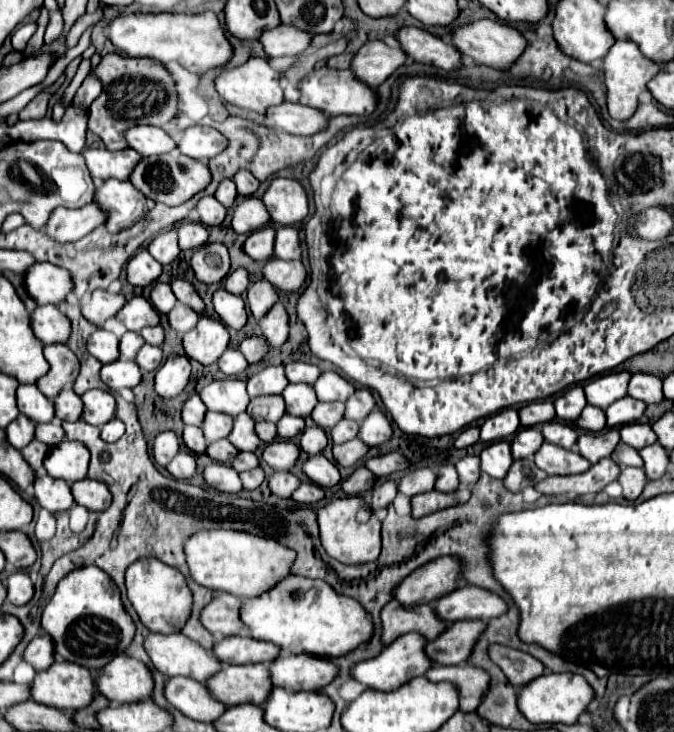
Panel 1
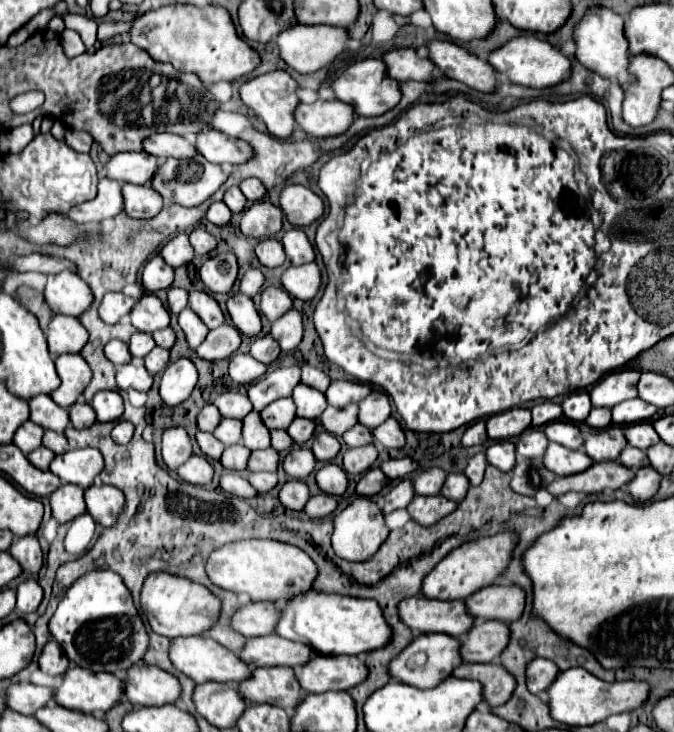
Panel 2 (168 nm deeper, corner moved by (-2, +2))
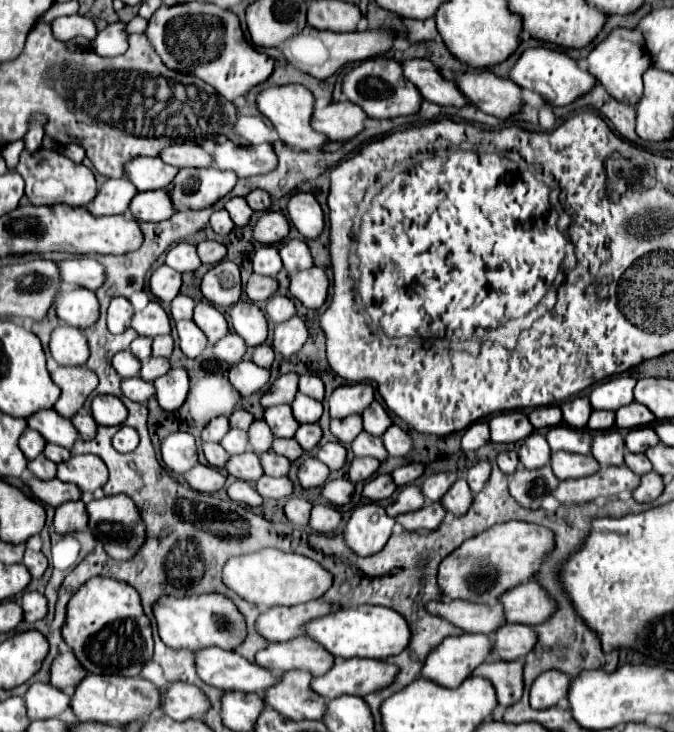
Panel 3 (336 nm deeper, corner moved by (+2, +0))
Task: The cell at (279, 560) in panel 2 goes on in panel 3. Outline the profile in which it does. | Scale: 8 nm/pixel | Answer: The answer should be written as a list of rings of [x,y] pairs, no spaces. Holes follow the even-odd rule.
[[[262,548],[252,554],[228,558],[228,564],[222,568],[222,582],[246,602],[258,604],[262,608],[272,608],[296,606],[320,598],[332,586],[332,576],[318,562],[302,554],[282,552],[278,548]]]

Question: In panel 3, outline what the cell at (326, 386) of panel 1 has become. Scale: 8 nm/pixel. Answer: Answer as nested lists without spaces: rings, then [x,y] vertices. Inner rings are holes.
[[[346,384],[338,386],[330,398],[328,408],[332,418],[344,418],[348,414],[360,414],[368,404],[374,400],[374,388],[372,384]]]

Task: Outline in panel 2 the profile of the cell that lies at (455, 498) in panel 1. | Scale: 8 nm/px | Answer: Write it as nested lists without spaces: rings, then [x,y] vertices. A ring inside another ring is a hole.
[[[416,496],[406,510],[412,516],[412,520],[420,526],[432,526],[450,512],[454,512],[456,506],[456,502],[444,496]]]

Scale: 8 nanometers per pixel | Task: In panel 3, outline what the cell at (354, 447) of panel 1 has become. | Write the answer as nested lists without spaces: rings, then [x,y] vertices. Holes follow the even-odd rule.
[[[354,458],[350,462],[350,482],[362,482],[368,480],[376,470],[378,470],[380,462],[376,458]]]

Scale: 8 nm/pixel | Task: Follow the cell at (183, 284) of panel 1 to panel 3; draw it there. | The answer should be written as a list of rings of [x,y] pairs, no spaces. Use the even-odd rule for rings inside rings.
[[[202,300],[202,302],[196,304],[196,308],[194,308],[194,322],[208,336],[210,344],[214,344],[216,340],[220,340],[228,332],[226,318],[220,314],[220,310],[216,306],[212,306],[206,300]]]

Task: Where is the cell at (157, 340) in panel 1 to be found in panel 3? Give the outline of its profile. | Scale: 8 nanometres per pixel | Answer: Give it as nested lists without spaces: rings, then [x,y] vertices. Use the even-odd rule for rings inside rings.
[[[170,334],[156,336],[154,344],[152,344],[152,356],[164,356],[164,358],[168,358],[172,354],[172,348],[174,348],[174,340],[172,340]]]

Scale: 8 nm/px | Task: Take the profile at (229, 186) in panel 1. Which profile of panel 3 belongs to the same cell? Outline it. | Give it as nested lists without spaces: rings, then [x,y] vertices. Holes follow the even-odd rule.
[[[240,196],[230,198],[224,208],[228,210],[228,214],[230,214],[230,218],[232,218],[232,222],[234,222],[236,226],[246,226],[246,224],[250,222],[252,210],[250,210],[250,206],[246,204],[244,198],[240,198]]]

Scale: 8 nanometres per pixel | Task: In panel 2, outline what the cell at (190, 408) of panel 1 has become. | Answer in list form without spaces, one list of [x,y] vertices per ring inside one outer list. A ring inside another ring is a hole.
[[[206,404],[198,416],[198,428],[202,432],[214,432],[216,426],[220,424],[220,420],[222,420],[222,416],[220,416],[218,408],[214,404]]]

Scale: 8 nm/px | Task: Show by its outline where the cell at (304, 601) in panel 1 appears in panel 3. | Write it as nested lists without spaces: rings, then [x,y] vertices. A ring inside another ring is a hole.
[[[356,606],[356,608],[338,608],[326,616],[314,618],[302,626],[306,638],[316,640],[324,646],[334,658],[386,658],[398,654],[410,640],[410,630],[404,618],[398,612],[392,612],[384,606]]]

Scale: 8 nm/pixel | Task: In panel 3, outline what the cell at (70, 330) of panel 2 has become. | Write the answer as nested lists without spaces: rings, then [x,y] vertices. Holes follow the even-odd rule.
[[[60,324],[50,338],[50,356],[60,366],[82,366],[88,360],[86,336],[80,328]]]

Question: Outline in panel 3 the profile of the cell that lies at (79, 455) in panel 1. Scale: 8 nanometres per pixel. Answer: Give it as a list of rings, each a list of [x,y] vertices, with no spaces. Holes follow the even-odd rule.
[[[82,454],[70,456],[66,462],[60,462],[56,478],[62,482],[76,484],[84,494],[92,494],[108,480],[108,470],[100,456]]]

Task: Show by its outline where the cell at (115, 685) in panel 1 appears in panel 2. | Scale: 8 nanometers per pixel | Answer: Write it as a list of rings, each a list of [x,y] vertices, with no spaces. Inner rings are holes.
[[[132,666],[126,676],[126,698],[132,704],[144,704],[144,706],[164,706],[164,704],[176,704],[182,686],[178,678],[170,672],[164,672],[156,666]]]

